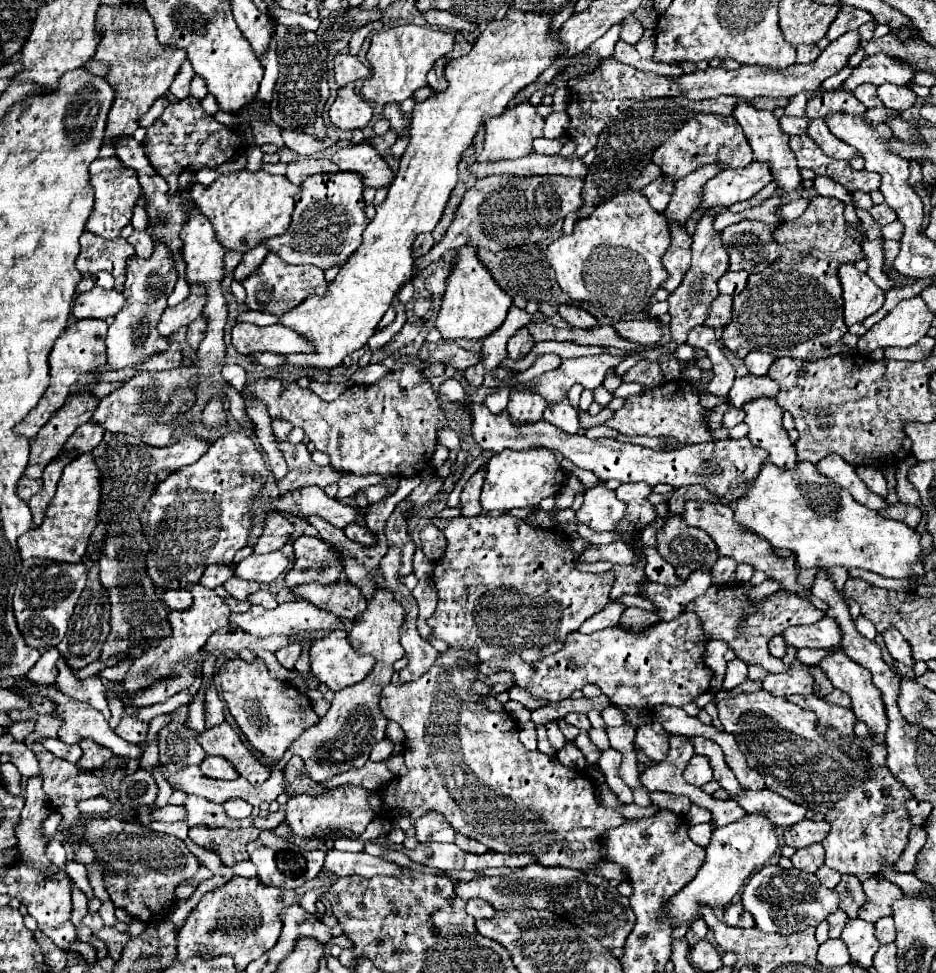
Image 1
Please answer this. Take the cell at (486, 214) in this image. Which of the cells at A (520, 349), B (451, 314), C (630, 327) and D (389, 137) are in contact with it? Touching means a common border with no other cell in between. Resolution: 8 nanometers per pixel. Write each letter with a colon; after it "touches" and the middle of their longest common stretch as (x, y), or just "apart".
A: apart
B: touches (468, 245)
C: apart
D: apart

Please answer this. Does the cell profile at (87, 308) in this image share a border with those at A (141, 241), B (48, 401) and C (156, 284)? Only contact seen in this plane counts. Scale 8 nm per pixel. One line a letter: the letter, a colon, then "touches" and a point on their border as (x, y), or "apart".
A: apart
B: touches (90, 318)
C: touches (123, 305)

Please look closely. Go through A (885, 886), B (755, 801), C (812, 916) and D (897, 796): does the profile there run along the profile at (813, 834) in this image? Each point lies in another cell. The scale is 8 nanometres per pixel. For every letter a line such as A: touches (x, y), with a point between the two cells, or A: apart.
A: apart
B: touches (796, 822)
C: apart
D: touches (828, 832)

